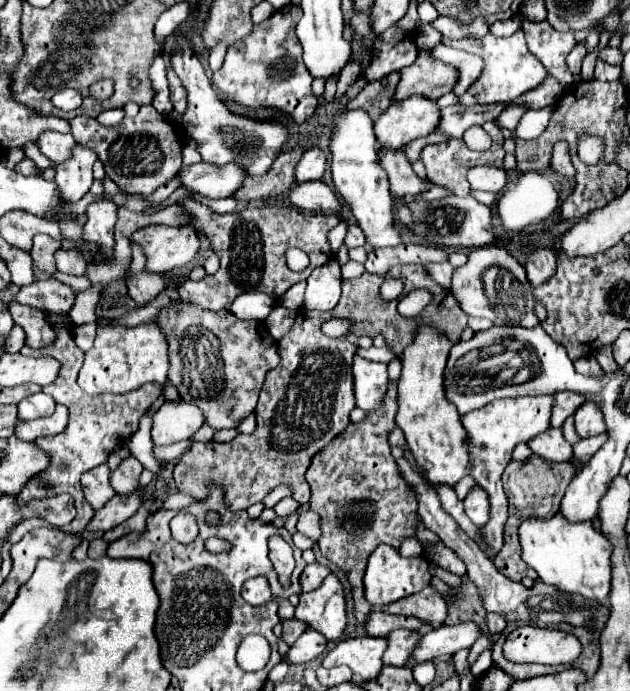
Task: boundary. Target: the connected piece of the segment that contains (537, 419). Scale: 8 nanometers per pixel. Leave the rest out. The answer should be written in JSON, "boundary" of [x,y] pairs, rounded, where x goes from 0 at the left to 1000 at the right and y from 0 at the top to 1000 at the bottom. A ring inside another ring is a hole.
{"boundary":[[[876,572],[867,575],[825,575],[825,577],[797,577],[787,583],[778,583],[775,589],[746,595],[733,601],[733,615],[740,618],[743,630],[749,632],[749,690],[759,693],[756,699],[775,713],[778,725],[778,751],[762,766],[768,789],[781,800],[790,800],[797,792],[797,774],[800,760],[806,754],[806,719],[797,705],[797,685],[800,676],[813,664],[813,653],[822,641],[841,638],[844,632],[857,630],[873,618],[873,592],[876,592]]]}

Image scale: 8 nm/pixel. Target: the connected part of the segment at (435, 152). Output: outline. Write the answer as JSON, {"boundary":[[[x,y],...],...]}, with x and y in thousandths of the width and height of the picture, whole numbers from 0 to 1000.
{"boundary":[[[781,175],[768,178],[765,184],[768,184],[768,190],[781,198],[781,213],[778,213],[771,221],[746,219],[733,201],[702,204],[702,207],[692,207],[692,210],[676,210],[676,213],[670,216],[667,227],[670,227],[673,239],[676,239],[679,259],[683,259],[689,268],[705,268],[705,271],[717,274],[721,282],[737,285],[737,279],[740,279],[740,247],[743,247],[746,242],[756,242],[756,239],[784,239],[784,242],[797,242],[797,227],[800,227],[800,216],[797,216],[800,198],[797,198],[797,190],[794,190],[790,181],[781,178]]]}

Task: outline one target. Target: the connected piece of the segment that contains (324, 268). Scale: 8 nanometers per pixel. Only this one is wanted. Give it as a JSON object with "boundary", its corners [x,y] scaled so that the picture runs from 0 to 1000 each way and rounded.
{"boundary":[[[524,375],[521,381],[502,386],[489,401],[483,447],[530,447],[540,433],[540,410],[540,381],[533,375]]]}

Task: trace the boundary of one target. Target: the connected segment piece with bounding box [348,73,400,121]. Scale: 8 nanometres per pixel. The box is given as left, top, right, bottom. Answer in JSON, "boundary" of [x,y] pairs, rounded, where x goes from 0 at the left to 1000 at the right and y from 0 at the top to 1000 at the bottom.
{"boundary":[[[619,106],[610,114],[581,120],[581,126],[556,146],[552,155],[581,158],[584,166],[597,175],[622,152],[622,132],[629,132],[632,117],[635,106]]]}

